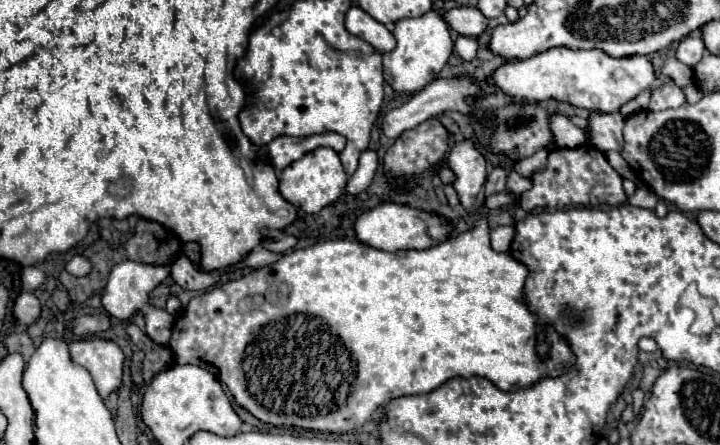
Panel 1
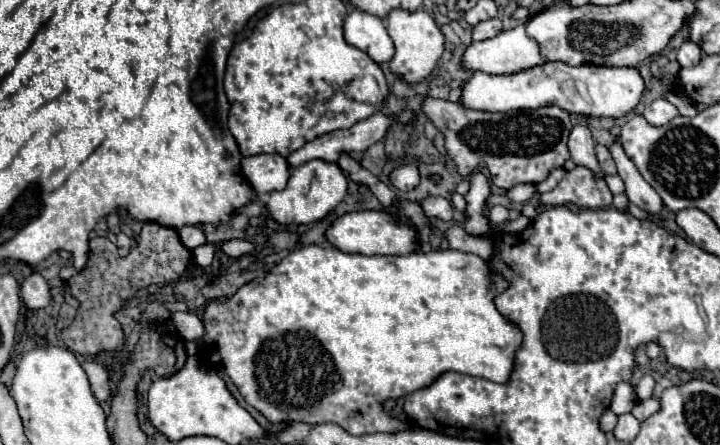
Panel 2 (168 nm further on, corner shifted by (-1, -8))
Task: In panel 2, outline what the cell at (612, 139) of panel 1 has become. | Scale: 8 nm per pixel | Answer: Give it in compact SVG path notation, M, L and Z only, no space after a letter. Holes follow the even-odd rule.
M617 142L613 144L611 148L611 154L613 154L613 160L617 164L617 170L619 170L619 176L621 180L625 182L625 194L629 198L629 202L637 204L641 210L653 214L653 216L659 216L661 218L661 210L663 210L663 202L659 198L659 194L651 188L651 184L647 184L643 180L643 176L639 174L637 166L627 158L623 146Z

